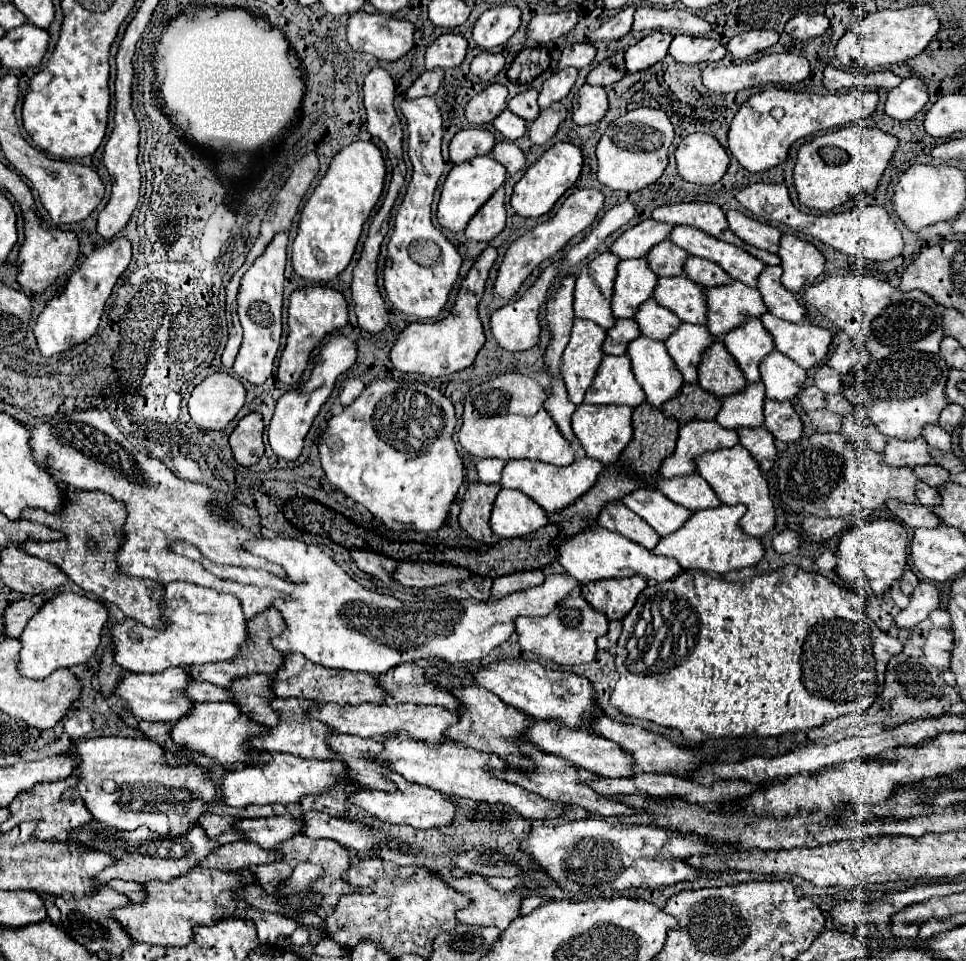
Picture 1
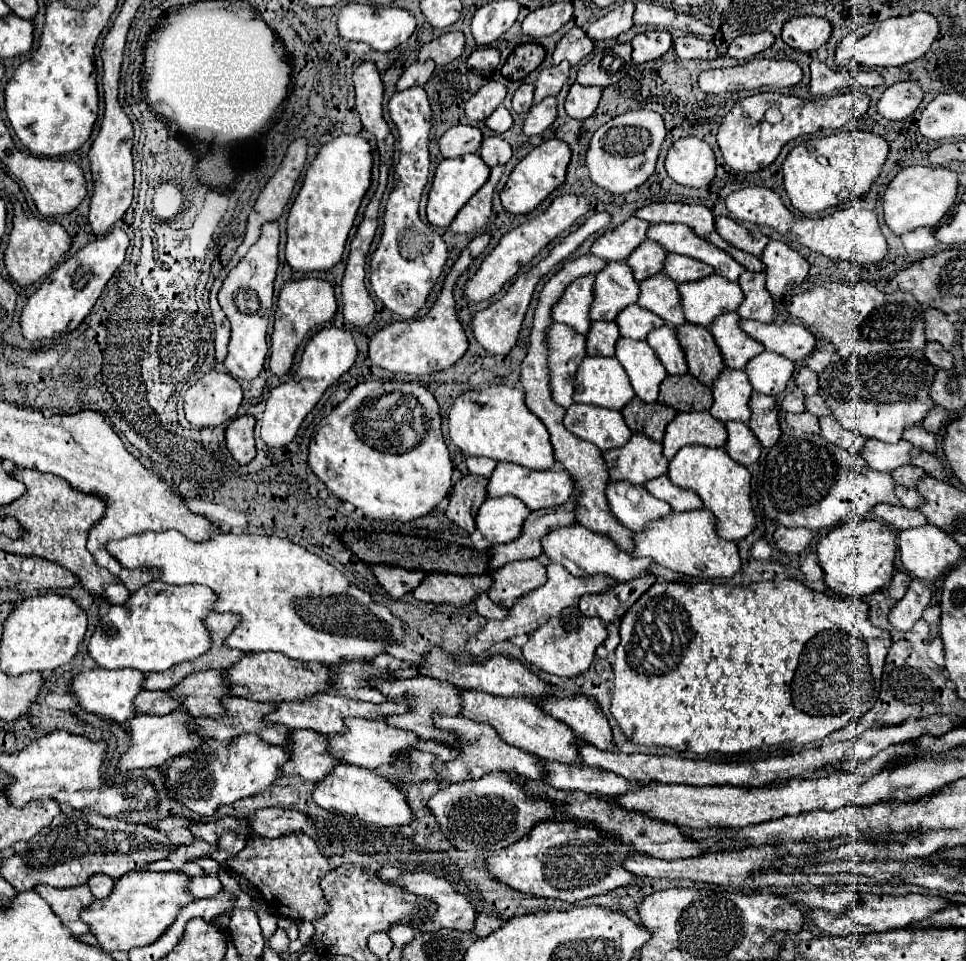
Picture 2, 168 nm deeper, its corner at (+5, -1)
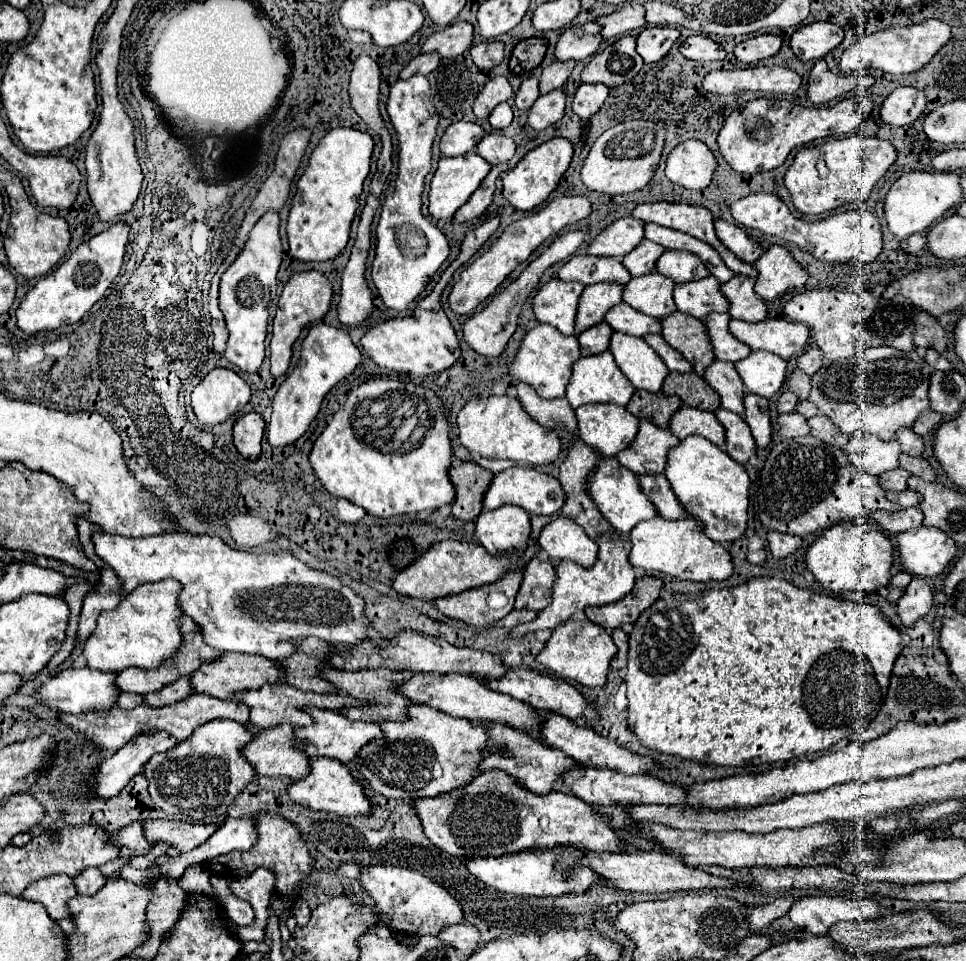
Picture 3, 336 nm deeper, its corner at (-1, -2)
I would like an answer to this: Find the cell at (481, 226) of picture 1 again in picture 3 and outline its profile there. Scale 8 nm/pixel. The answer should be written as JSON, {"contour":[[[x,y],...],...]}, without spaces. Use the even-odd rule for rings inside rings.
{"contour":[[[496,164],[492,166],[490,174],[484,178],[484,182],[480,184],[480,188],[470,196],[470,200],[464,204],[464,208],[460,208],[454,216],[456,222],[470,222],[474,218],[480,218],[486,208],[490,206],[492,202],[492,196],[494,196],[494,182],[496,178],[506,170],[506,164]]]}

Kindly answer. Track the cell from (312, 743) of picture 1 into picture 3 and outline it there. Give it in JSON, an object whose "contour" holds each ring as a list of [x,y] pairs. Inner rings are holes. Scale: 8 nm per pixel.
{"contour":[[[192,694],[192,696],[188,696],[188,700],[182,700],[182,702],[172,704],[172,706],[162,706],[162,708],[148,708],[146,704],[142,704],[142,706],[136,706],[132,710],[124,710],[124,708],[116,706],[110,712],[60,714],[60,718],[62,718],[62,722],[70,724],[74,730],[80,730],[88,740],[92,740],[100,748],[118,750],[128,740],[132,740],[136,734],[148,732],[148,730],[154,730],[154,728],[156,730],[166,730],[178,742],[184,742],[184,740],[188,740],[188,736],[192,736],[192,732],[196,728],[200,728],[200,724],[206,724],[208,720],[228,718],[228,720],[240,722],[242,726],[248,726],[248,706],[240,704],[236,700],[220,700],[220,698],[212,698],[212,696],[204,696],[204,694]]]}

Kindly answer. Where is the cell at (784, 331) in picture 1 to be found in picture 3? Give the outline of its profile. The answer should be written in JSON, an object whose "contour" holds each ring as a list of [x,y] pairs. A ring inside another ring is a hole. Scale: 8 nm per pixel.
{"contour":[[[732,318],[730,332],[752,350],[766,350],[786,360],[804,352],[810,338],[810,332],[804,324],[788,322],[784,318],[766,318],[762,322],[744,322]]]}

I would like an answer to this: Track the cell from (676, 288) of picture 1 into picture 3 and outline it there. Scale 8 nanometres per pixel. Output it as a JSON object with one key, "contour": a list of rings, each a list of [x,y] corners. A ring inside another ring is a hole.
{"contour":[[[650,272],[646,276],[632,278],[626,284],[624,300],[632,308],[662,320],[664,316],[670,316],[676,310],[672,292],[674,292],[674,282],[670,278],[658,272]]]}

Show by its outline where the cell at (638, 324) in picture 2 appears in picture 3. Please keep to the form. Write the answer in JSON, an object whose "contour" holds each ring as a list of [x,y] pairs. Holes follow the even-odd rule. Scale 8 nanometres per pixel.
{"contour":[[[622,302],[608,310],[604,322],[608,322],[616,332],[624,332],[630,336],[646,336],[646,334],[658,334],[662,324],[660,320],[642,314],[640,310],[630,308],[630,304]]]}

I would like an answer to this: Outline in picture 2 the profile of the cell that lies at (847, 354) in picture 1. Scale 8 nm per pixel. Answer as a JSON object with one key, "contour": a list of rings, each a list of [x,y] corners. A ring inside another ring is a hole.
{"contour":[[[822,343],[822,345],[816,347],[816,349],[812,351],[812,355],[806,359],[806,367],[810,367],[810,369],[816,371],[816,373],[820,373],[820,371],[824,371],[826,363],[832,361],[832,357],[834,357],[834,345],[832,345],[832,343]]]}

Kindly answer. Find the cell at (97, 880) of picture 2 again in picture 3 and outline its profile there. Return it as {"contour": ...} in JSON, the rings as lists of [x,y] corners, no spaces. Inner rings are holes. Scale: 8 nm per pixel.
{"contour":[[[86,868],[84,872],[80,872],[80,876],[74,878],[74,882],[76,882],[76,888],[80,894],[92,896],[106,884],[106,876],[98,868]]]}

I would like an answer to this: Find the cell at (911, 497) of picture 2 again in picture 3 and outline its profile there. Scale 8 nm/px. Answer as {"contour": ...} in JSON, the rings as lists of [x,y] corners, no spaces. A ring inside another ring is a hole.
{"contour":[[[904,490],[904,492],[886,492],[886,498],[900,504],[902,508],[910,508],[910,506],[918,506],[922,496],[920,492],[912,492],[912,490]]]}

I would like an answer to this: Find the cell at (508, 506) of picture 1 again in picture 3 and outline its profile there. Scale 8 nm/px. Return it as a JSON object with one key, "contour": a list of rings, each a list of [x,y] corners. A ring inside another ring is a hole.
{"contour":[[[520,506],[484,510],[476,518],[476,538],[490,554],[524,548],[530,538],[530,514]]]}

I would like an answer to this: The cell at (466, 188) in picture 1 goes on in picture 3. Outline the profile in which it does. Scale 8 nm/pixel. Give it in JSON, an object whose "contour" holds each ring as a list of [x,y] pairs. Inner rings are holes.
{"contour":[[[468,152],[466,156],[460,156],[460,158],[442,158],[438,162],[438,170],[436,170],[436,174],[434,174],[432,182],[430,182],[430,194],[428,194],[430,214],[436,220],[452,220],[454,214],[458,212],[458,208],[468,202],[472,192],[488,176],[490,168],[492,166],[482,156],[478,156],[478,152]]]}

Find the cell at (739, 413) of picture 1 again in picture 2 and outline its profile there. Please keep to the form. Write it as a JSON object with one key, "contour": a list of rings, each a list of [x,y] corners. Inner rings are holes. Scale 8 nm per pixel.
{"contour":[[[726,367],[714,381],[712,381],[712,395],[714,405],[710,407],[710,415],[724,421],[744,421],[750,419],[748,399],[752,395],[752,387],[748,385],[748,377],[740,369]]]}

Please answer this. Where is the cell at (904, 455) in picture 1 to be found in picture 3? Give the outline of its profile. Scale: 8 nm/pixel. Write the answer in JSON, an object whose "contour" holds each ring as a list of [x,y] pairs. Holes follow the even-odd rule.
{"contour":[[[856,432],[850,436],[844,452],[856,468],[874,476],[880,476],[900,466],[898,464],[898,456],[900,456],[898,440],[884,442],[878,436],[872,436],[872,434],[858,436]]]}

